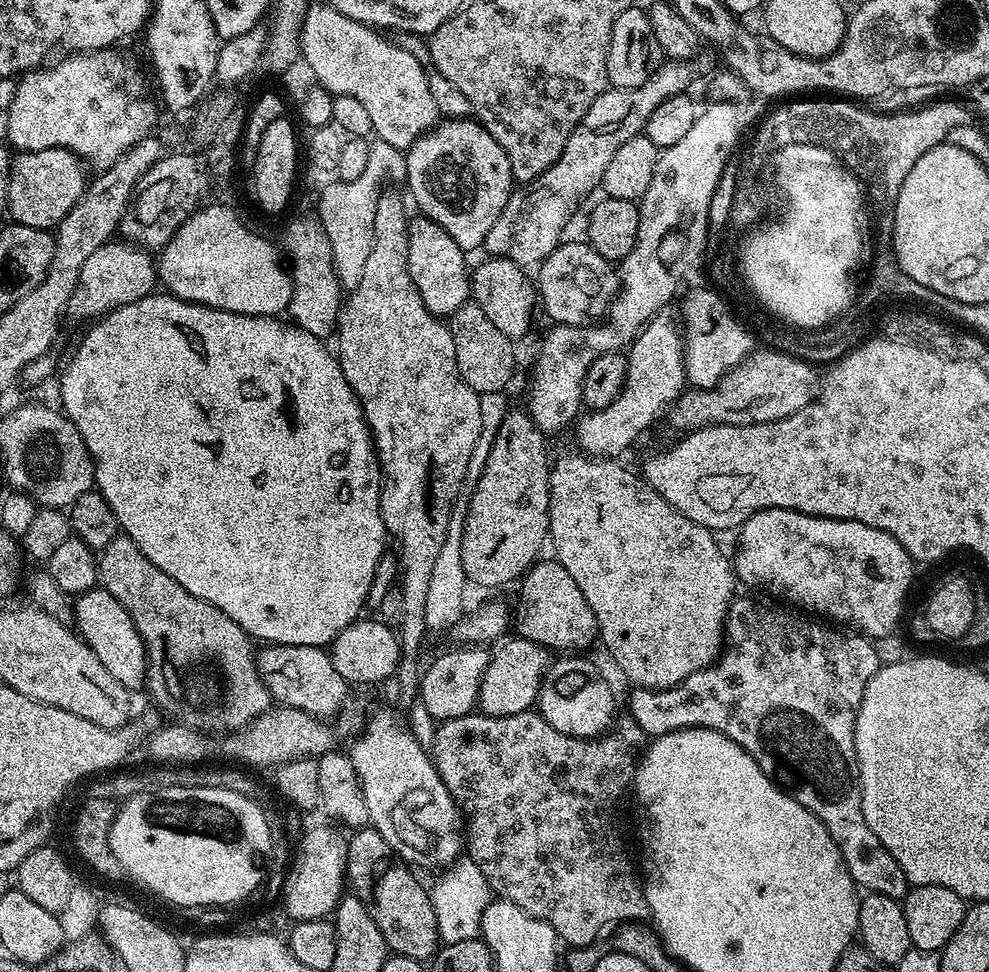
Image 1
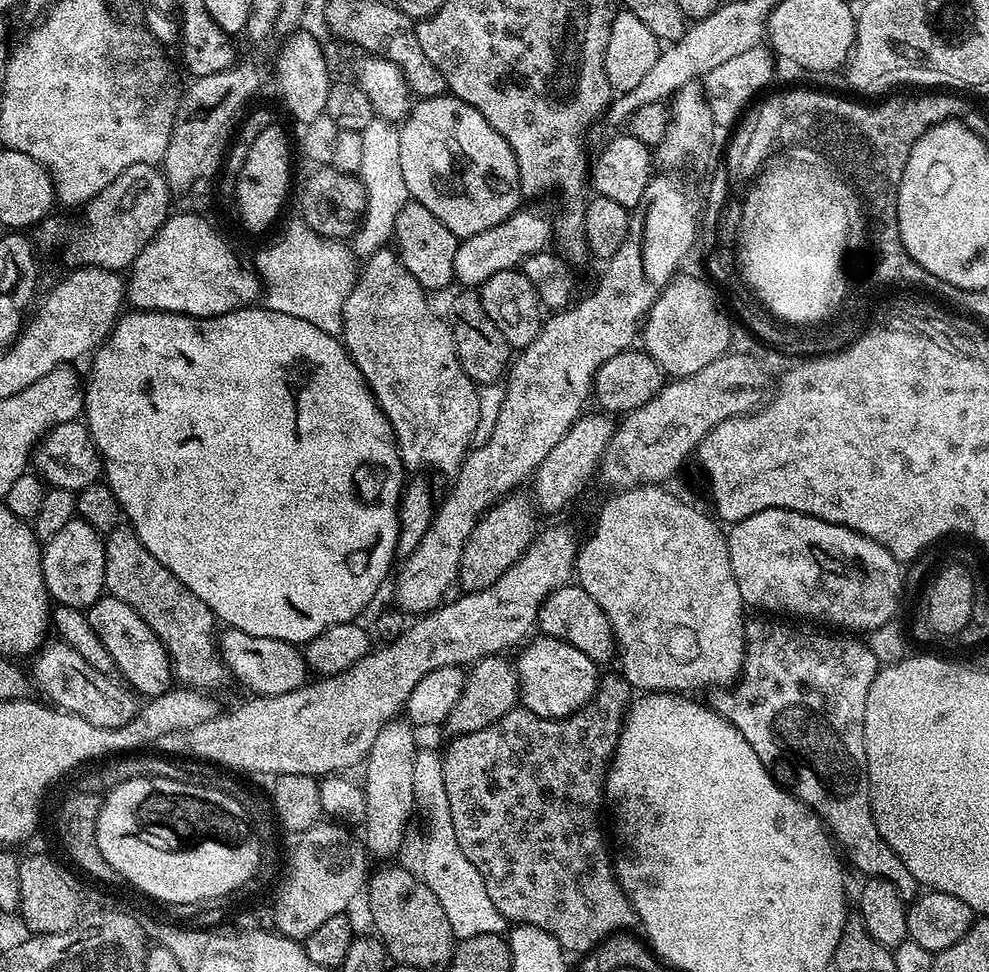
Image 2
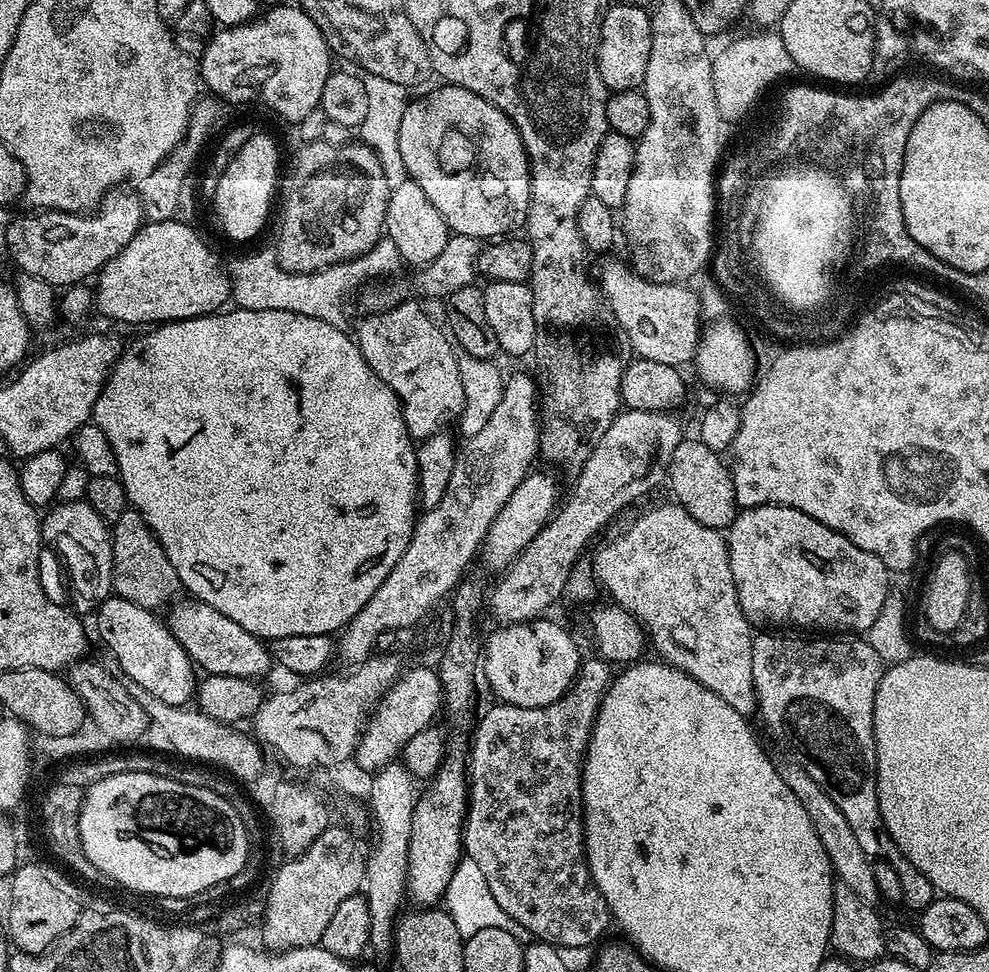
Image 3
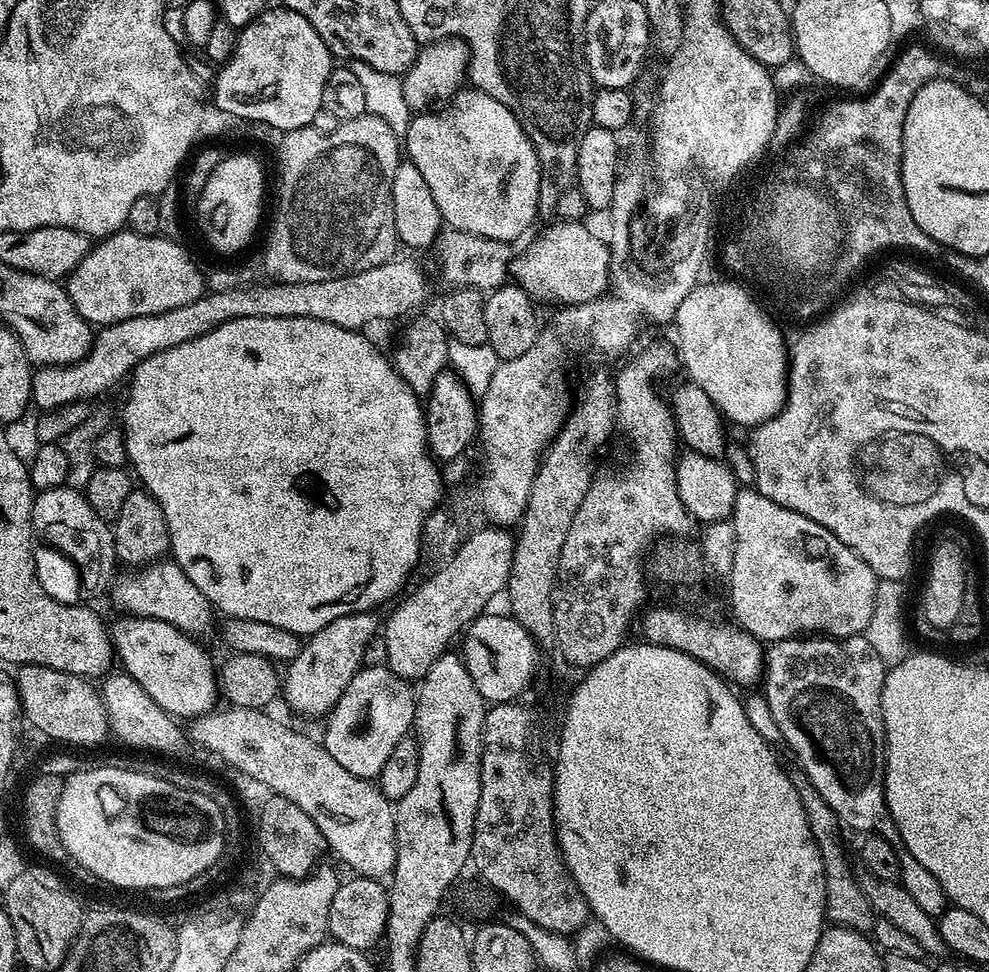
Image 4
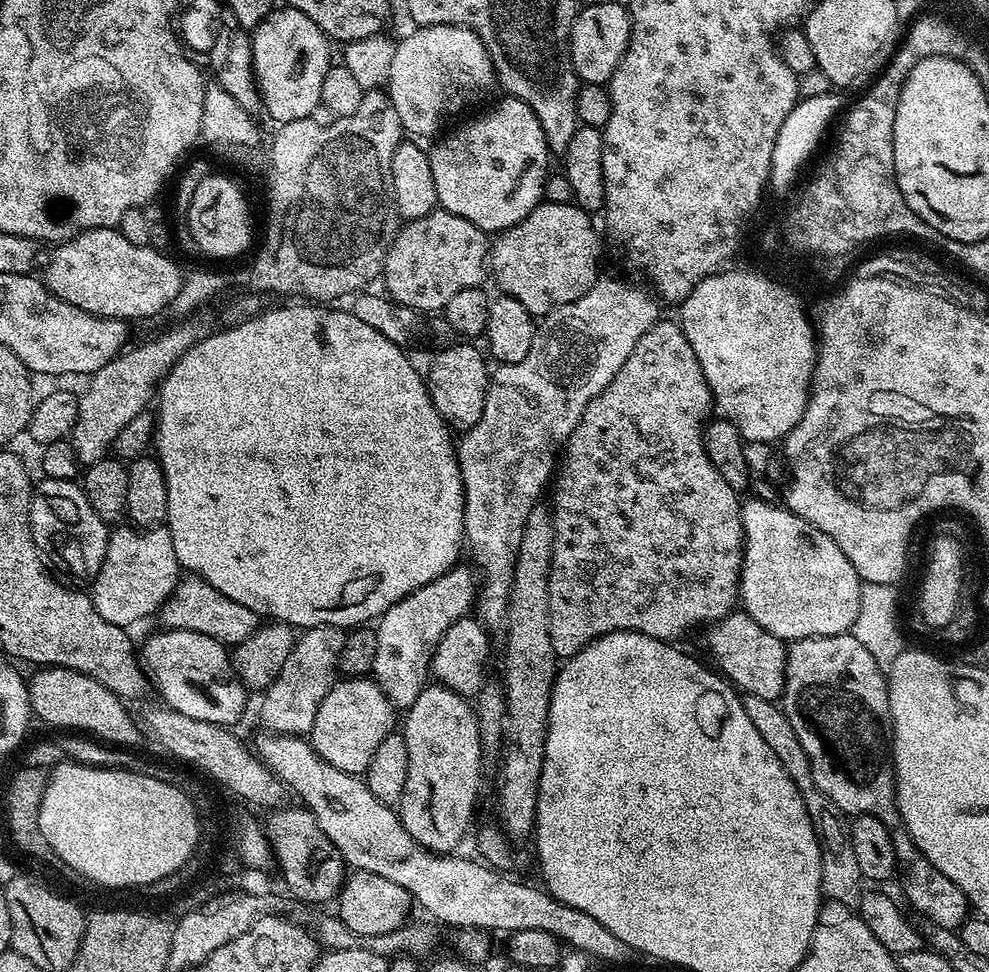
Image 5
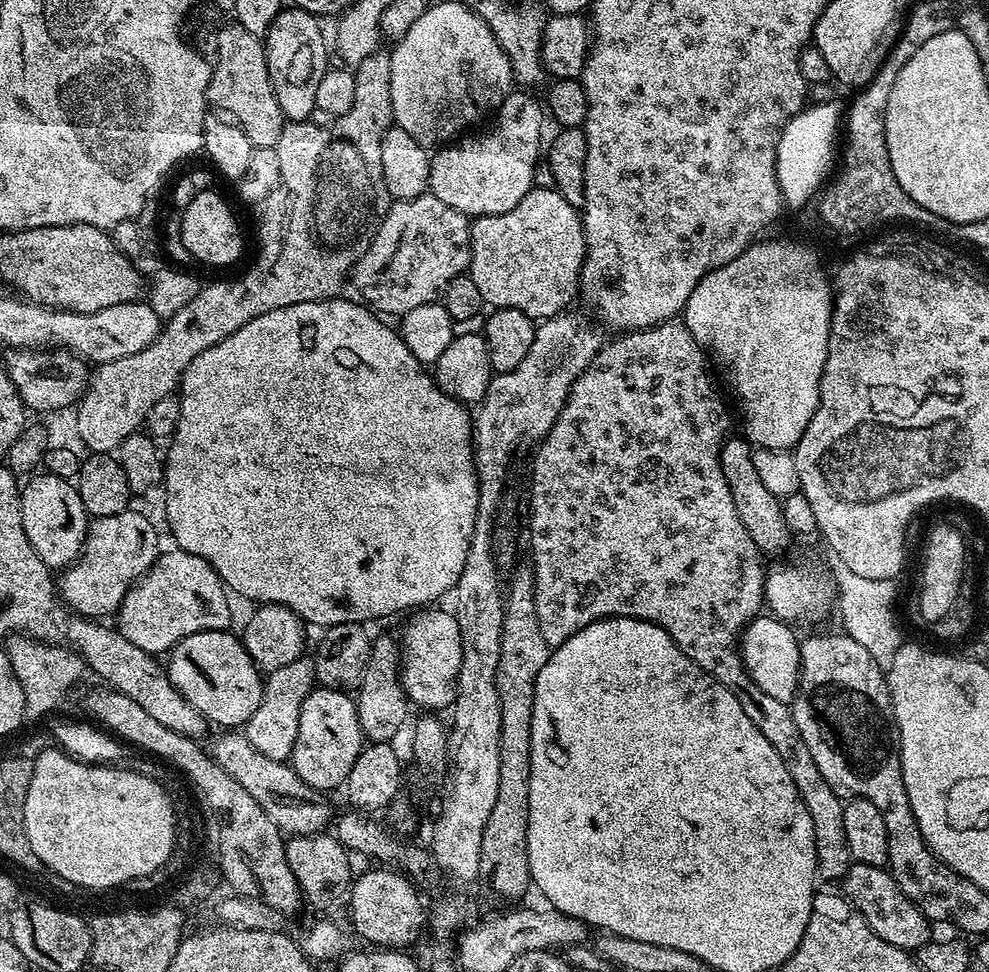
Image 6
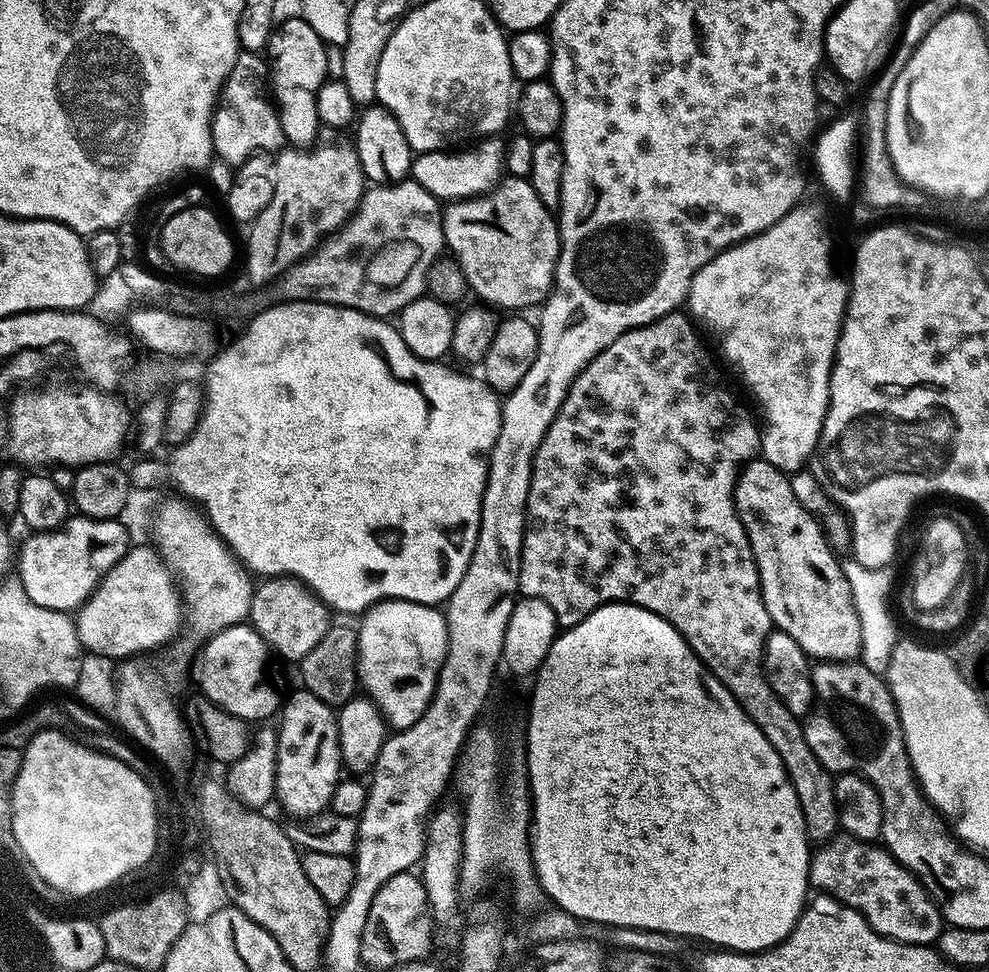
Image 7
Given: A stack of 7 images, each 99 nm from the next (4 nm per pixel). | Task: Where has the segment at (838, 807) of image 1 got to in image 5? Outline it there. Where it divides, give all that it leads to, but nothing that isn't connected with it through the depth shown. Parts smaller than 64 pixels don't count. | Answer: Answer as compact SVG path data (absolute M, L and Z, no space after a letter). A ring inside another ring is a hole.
M851 634L843 636L815 636L793 640L787 645L788 657L784 671L784 694L782 707L814 774L814 782L834 806L847 812L849 817L878 816L887 828L892 829L894 854L897 861L908 860L908 869L904 872L904 896L924 915L929 924L943 928L959 929L970 912L968 899L954 886L946 874L934 870L930 862L920 853L918 846L910 838L907 830L901 826L900 814L896 810L896 774L890 748L890 720L888 714L888 682L886 672L870 656L870 651Z

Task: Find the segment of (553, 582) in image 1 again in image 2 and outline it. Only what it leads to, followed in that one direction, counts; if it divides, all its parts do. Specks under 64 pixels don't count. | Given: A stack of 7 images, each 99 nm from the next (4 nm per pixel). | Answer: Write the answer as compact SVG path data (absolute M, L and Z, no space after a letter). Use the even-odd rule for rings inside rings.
M569 582L564 587L554 590L540 607L540 613L536 619L539 631L545 636L553 636L570 646L574 650L582 650L586 658L590 658L598 666L605 666L617 659L616 639L610 626L610 618L602 614L602 606L586 594L586 590L579 583Z

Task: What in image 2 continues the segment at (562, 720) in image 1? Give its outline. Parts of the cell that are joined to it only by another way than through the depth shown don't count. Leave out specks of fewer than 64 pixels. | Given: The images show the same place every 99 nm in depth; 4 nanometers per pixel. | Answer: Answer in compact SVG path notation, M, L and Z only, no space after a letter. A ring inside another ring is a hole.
M540 634L537 637L533 644L525 643L524 653L514 660L516 677L520 680L519 703L526 711L547 720L564 720L576 712L583 712L587 704L595 701L601 669L586 658L582 650L574 650L574 646L553 636Z

